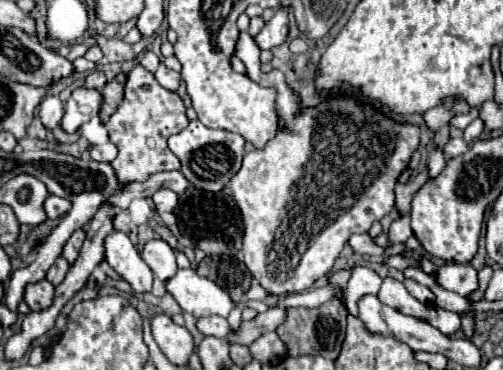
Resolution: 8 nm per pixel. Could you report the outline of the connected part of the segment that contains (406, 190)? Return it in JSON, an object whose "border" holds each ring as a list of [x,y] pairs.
{"border":[[[424,167],[422,171],[418,171],[408,183],[398,183],[396,185],[396,209],[400,211],[400,215],[404,215],[410,209],[410,201],[414,197],[414,193],[430,179],[428,175],[428,167]]]}

